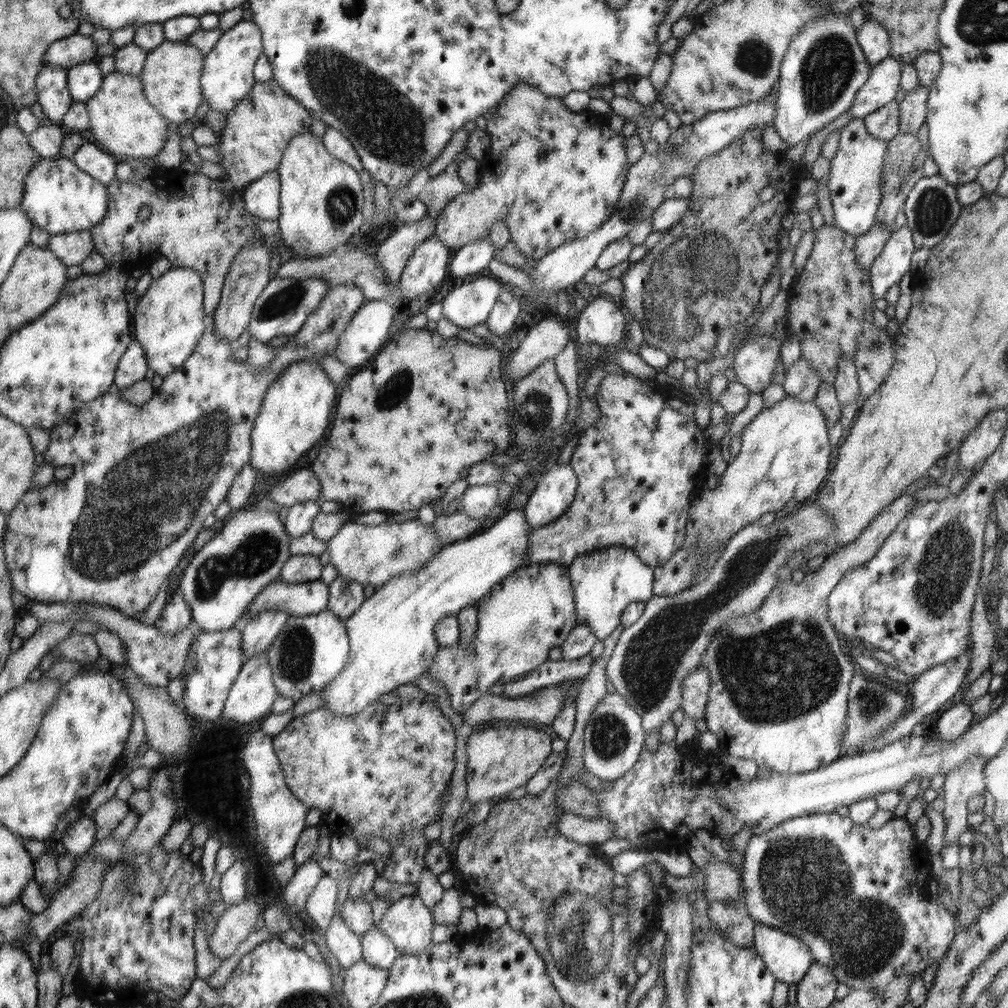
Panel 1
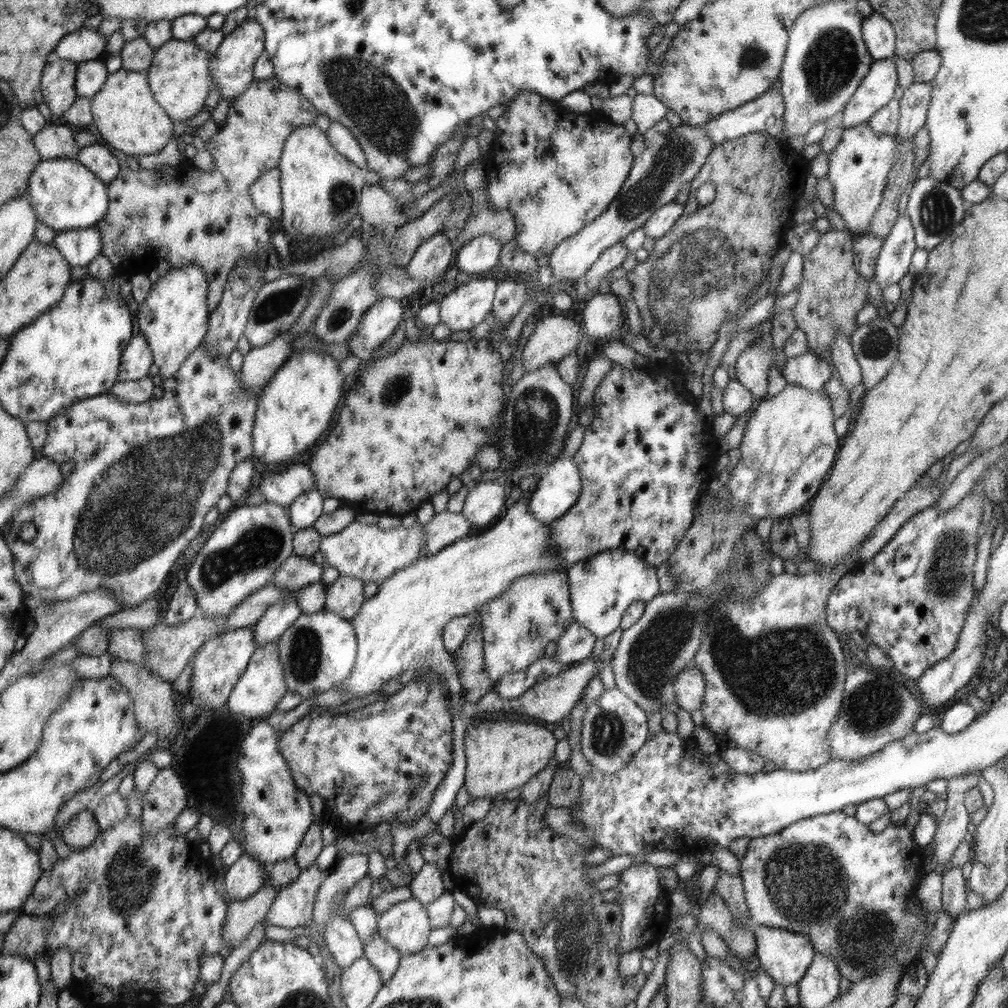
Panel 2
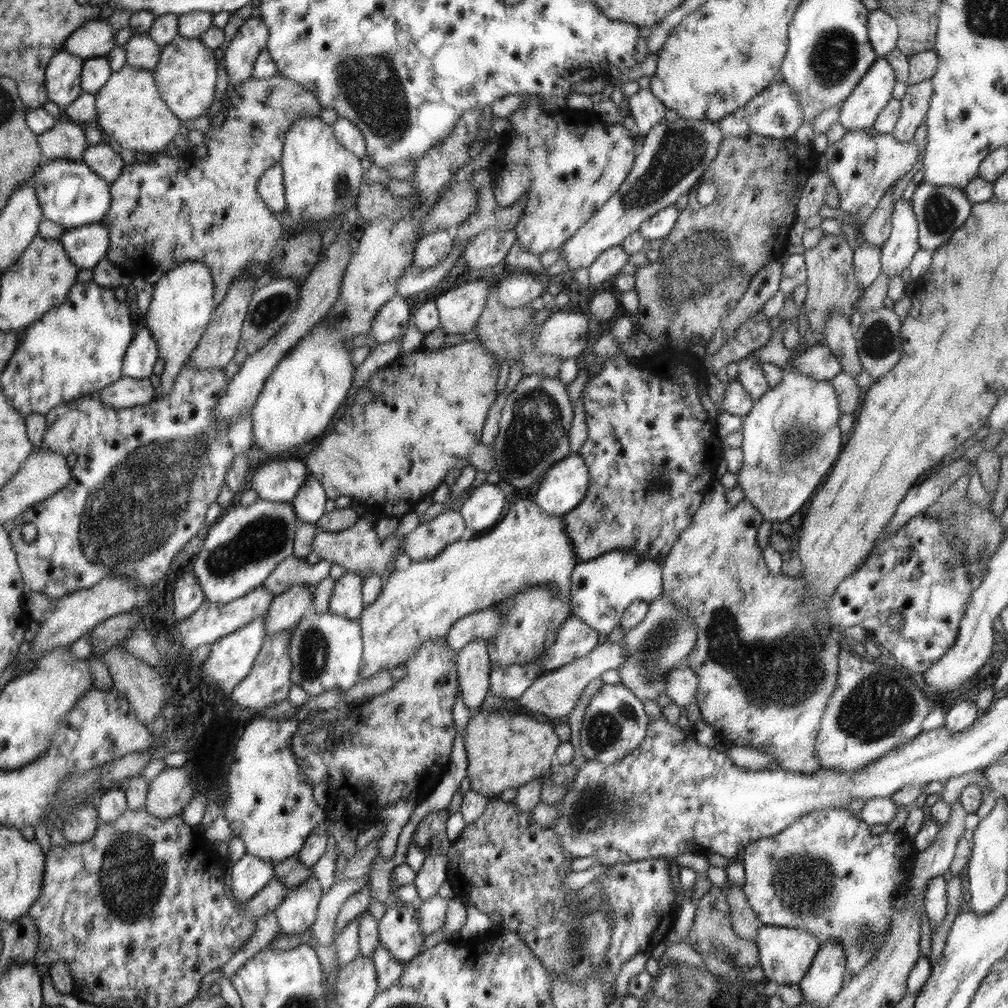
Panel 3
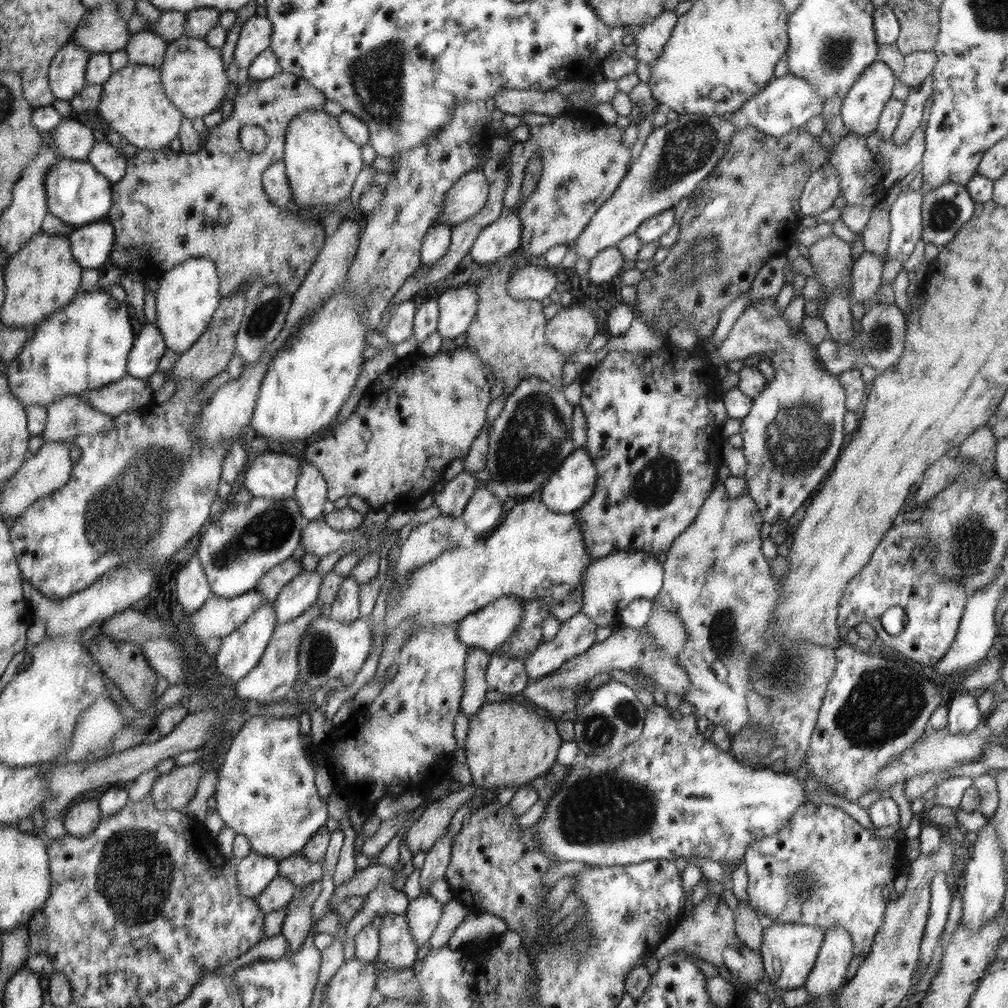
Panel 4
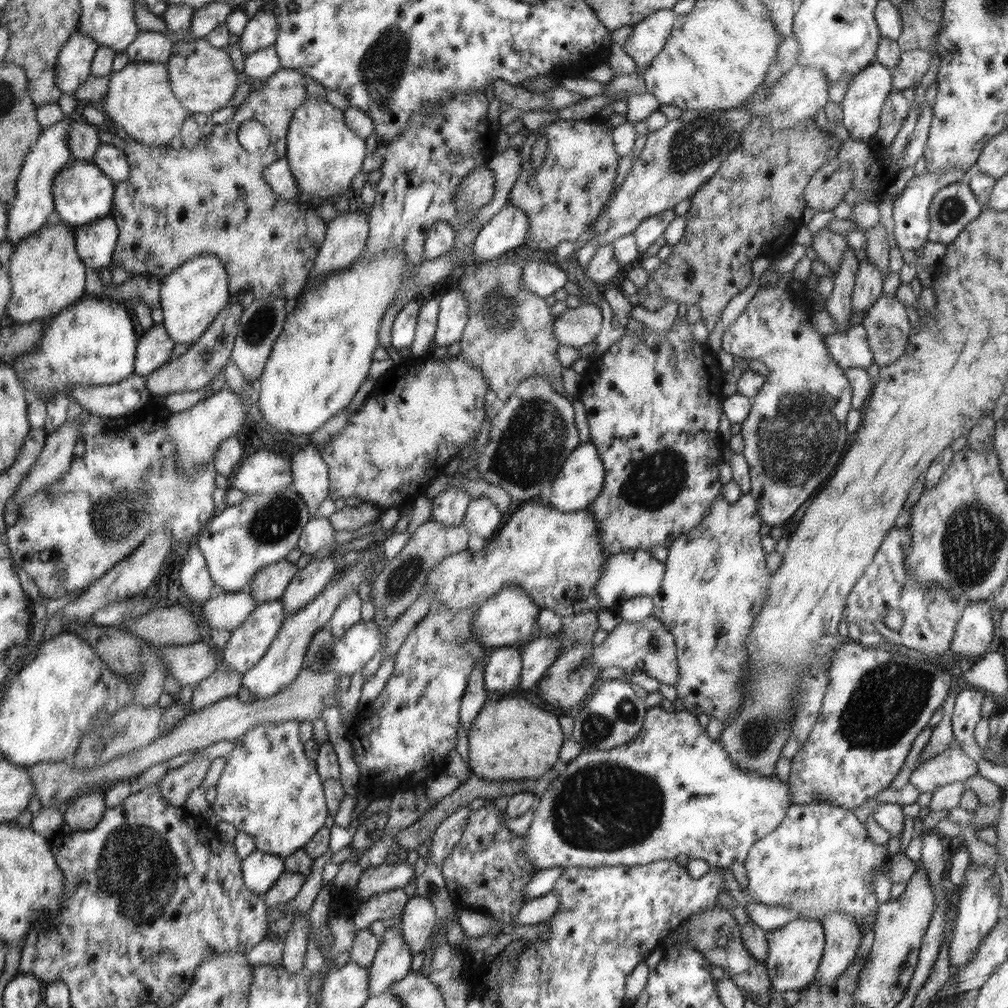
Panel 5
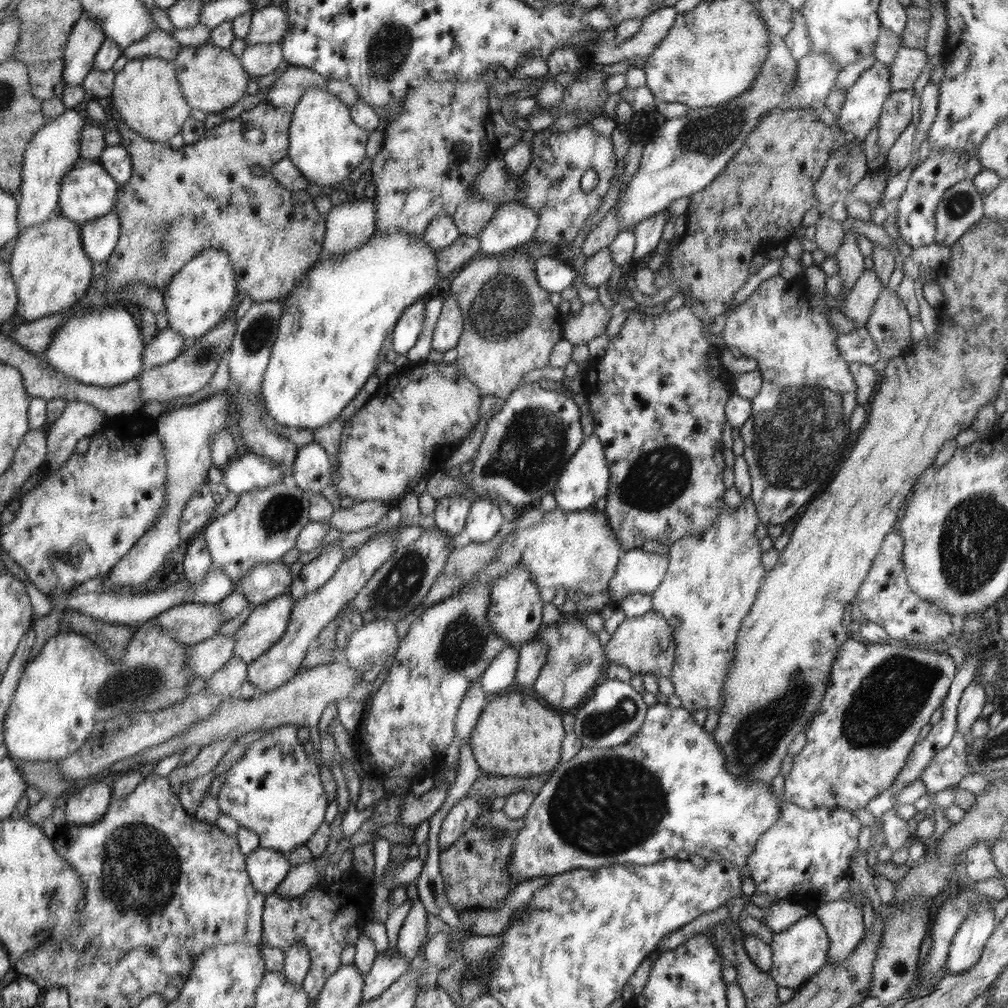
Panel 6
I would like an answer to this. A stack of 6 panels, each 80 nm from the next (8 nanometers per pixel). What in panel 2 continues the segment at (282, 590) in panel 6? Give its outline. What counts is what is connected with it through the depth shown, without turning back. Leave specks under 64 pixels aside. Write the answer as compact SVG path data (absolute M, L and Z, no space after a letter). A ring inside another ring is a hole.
M290 556L275 573L272 583L291 591L321 582L324 566L313 559Z

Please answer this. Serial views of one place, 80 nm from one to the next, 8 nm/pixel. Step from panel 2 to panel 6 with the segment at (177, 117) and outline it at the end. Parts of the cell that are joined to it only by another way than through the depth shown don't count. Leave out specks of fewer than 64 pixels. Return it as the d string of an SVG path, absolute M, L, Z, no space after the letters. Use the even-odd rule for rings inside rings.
M210 42L203 45L183 46L173 60L178 69L183 96L204 113L224 112L244 94L246 82L250 80L247 70L240 66L240 61L230 50L222 50Z

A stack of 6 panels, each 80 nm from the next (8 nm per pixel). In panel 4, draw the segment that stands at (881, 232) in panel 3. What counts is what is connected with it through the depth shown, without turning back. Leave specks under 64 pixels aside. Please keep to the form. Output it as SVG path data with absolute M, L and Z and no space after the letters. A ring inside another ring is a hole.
M879 206L874 207L870 212L868 225L860 232L865 250L873 252L883 259L886 258L890 233L888 209Z

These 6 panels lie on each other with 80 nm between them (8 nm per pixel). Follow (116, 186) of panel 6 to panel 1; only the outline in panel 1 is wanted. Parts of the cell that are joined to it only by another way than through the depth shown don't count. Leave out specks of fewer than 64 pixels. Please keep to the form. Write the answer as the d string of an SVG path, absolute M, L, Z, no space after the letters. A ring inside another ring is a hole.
M61 156L55 159L40 157L39 163L26 178L20 207L24 215L28 217L28 221L32 221L32 225L46 230L50 235L88 231L107 215L110 207L110 192L108 192L107 185L78 168L75 162Z

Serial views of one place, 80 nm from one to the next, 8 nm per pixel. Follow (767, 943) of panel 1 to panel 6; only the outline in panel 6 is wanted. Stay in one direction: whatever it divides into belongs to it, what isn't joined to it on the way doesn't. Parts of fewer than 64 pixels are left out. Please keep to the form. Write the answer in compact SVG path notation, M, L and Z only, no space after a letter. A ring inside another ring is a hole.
M814 913L800 918L788 930L774 933L772 943L769 945L772 950L771 978L776 982L777 987L788 987L798 990L828 962L830 952L830 940L825 932L824 926Z

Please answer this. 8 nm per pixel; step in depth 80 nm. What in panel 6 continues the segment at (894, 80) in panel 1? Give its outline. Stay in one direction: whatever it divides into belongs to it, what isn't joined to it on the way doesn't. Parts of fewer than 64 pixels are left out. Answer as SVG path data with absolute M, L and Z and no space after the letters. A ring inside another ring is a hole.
M876 61L860 74L858 82L847 89L838 126L850 137L864 140L877 126L881 108L892 92L889 68Z

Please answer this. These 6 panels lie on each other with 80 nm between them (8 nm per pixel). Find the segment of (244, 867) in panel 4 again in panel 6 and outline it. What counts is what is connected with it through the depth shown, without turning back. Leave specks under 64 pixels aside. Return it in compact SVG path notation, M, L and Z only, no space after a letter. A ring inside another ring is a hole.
M258 847L254 852L247 854L247 872L252 883L260 892L275 892L277 884L286 878L290 870L290 863L282 851Z

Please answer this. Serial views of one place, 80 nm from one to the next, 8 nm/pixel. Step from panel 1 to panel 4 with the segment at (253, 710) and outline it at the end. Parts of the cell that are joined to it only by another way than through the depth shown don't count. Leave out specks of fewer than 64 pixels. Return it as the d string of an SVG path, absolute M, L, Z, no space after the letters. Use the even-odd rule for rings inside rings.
M318 604L312 610L305 612L296 620L289 620L286 624L279 625L268 644L267 650L264 651L259 666L235 683L236 701L252 701L262 705L280 703L290 692L299 678L299 646L302 638L308 628L311 626L311 620L324 615L324 611L319 608Z

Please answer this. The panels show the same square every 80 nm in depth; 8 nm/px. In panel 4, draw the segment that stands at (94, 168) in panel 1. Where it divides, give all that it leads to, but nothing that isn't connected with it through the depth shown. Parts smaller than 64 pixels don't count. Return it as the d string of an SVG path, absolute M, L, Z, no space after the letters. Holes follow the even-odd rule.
M107 139L94 144L87 160L113 184L124 178L127 158Z

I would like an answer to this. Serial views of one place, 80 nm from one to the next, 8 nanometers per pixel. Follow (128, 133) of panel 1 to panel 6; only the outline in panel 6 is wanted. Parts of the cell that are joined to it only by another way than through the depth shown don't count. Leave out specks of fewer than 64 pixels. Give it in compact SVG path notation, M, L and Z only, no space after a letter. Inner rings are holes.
M154 56L129 59L114 80L111 106L136 134L146 140L167 143L180 134L182 125L190 116L190 103L183 96L182 89L178 69L172 60Z

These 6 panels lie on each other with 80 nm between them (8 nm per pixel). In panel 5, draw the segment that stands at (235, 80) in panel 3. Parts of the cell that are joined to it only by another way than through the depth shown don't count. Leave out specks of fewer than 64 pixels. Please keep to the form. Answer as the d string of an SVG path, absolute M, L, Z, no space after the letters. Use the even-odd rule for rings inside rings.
M260 10L239 34L239 45L246 57L256 50L266 48L275 43L279 34L279 22L273 11Z

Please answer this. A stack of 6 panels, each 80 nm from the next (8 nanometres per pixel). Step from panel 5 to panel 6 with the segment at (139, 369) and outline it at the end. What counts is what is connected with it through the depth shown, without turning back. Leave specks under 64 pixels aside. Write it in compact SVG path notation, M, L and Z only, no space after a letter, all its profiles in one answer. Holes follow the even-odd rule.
M170 327L159 329L154 338L145 346L143 369L172 362L182 353L185 339Z

